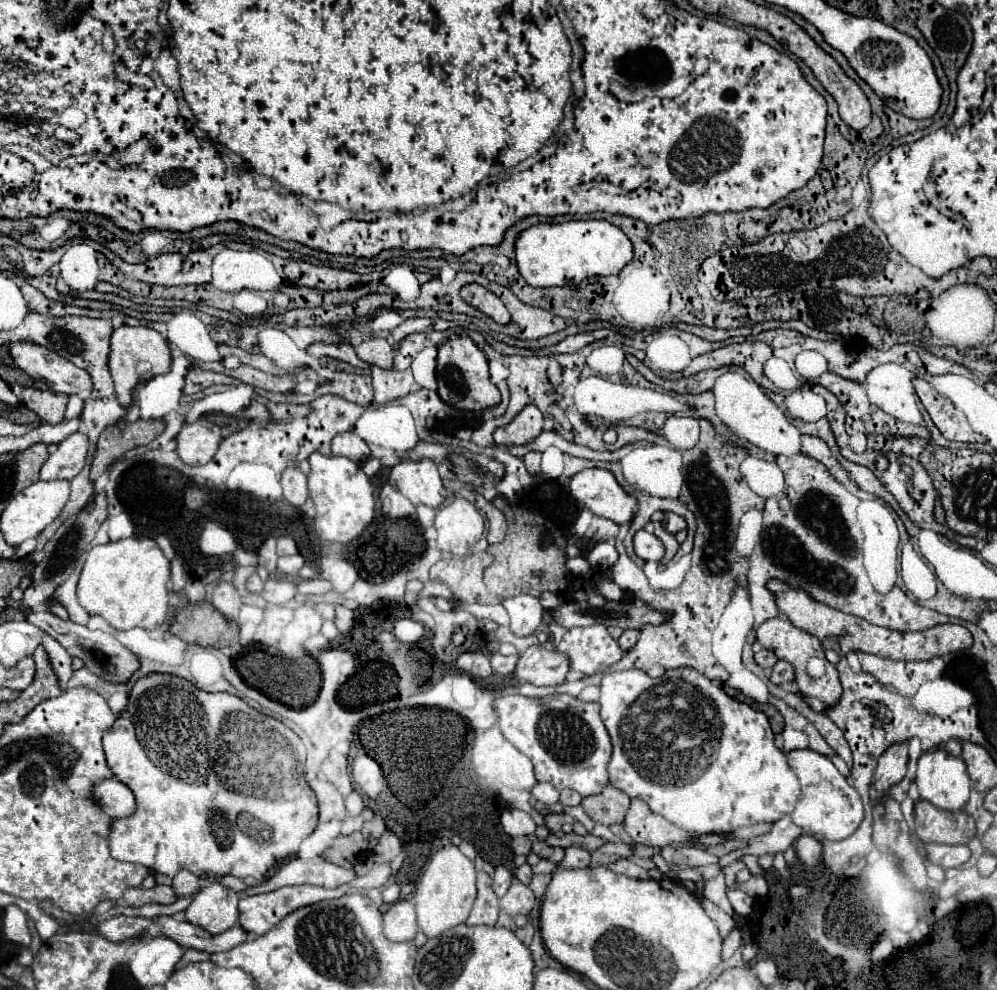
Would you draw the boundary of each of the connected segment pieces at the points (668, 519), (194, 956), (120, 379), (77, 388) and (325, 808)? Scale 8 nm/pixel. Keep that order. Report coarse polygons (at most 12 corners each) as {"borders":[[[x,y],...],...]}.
{"borders":[[[665,512],[663,528],[671,534],[683,530],[685,518]],[[187,948],[177,968],[189,962],[207,962],[211,954],[203,950]],[[147,326],[111,336],[109,370],[121,404],[141,378],[167,374],[171,352]],[[33,342],[9,344],[17,368],[55,392],[85,396],[85,370]],[[313,780],[321,822],[347,816],[331,782]]]}

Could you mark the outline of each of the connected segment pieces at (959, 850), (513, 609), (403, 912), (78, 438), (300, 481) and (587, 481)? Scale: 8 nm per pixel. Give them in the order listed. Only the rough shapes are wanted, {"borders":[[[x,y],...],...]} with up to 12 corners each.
{"borders":[[[927,844],[929,860],[957,868],[971,858],[967,844]],[[535,596],[503,600],[511,630],[523,636],[523,620],[539,620],[543,610]],[[399,900],[385,912],[385,936],[393,942],[417,934],[415,904]],[[67,436],[41,468],[41,480],[73,480],[89,438]],[[297,466],[283,472],[283,498],[301,506],[309,498],[307,476]],[[603,468],[575,474],[569,490],[597,516],[627,524],[637,498]]]}

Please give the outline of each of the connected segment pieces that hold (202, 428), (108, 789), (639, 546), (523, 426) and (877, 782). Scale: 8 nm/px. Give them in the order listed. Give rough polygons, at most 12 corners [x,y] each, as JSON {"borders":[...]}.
{"borders":[[[205,418],[185,424],[177,452],[187,464],[207,464],[223,440]],[[115,778],[95,784],[91,798],[109,818],[135,812],[133,792]],[[635,534],[635,554],[659,562],[665,554],[655,534]],[[525,406],[497,428],[495,444],[525,444],[543,430],[541,410]],[[907,742],[891,744],[877,762],[873,792],[883,796],[907,772]]]}

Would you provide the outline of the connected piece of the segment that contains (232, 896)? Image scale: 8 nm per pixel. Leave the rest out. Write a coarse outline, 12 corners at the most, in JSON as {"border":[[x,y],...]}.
{"border":[[211,882],[189,908],[187,922],[221,934],[237,924],[239,894]]}

